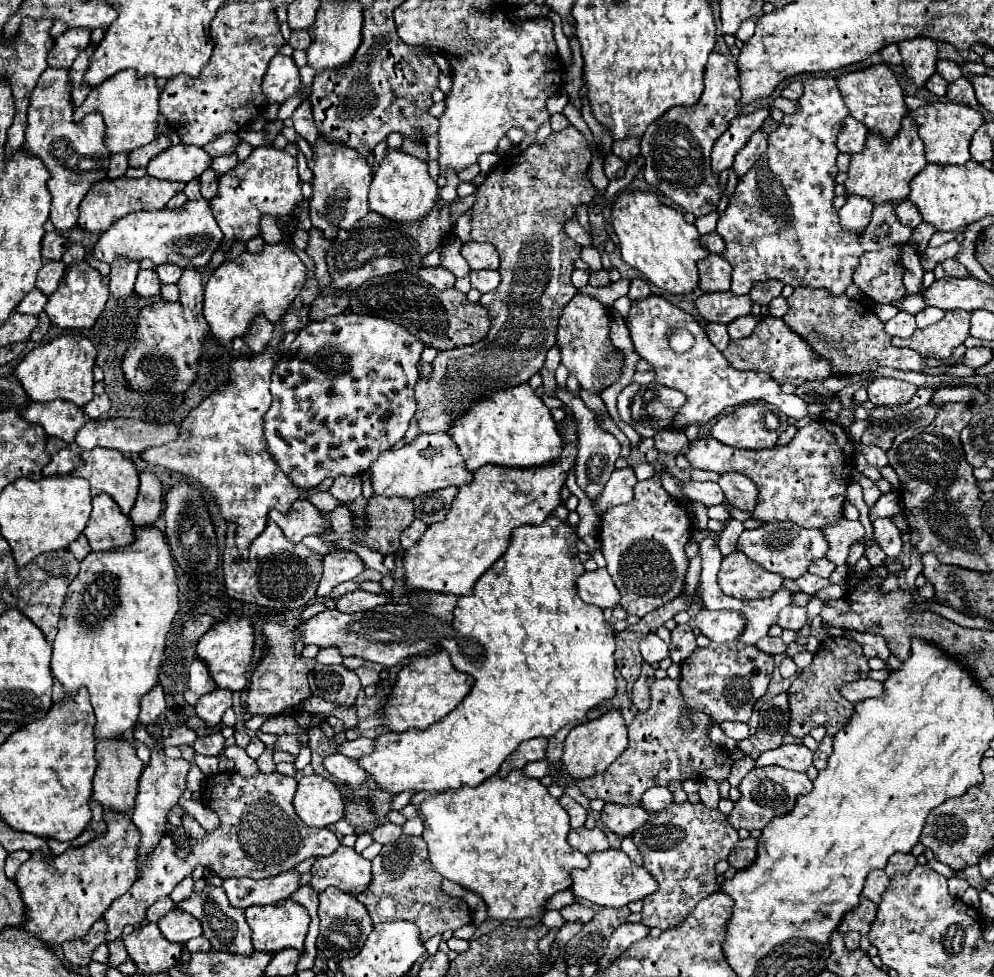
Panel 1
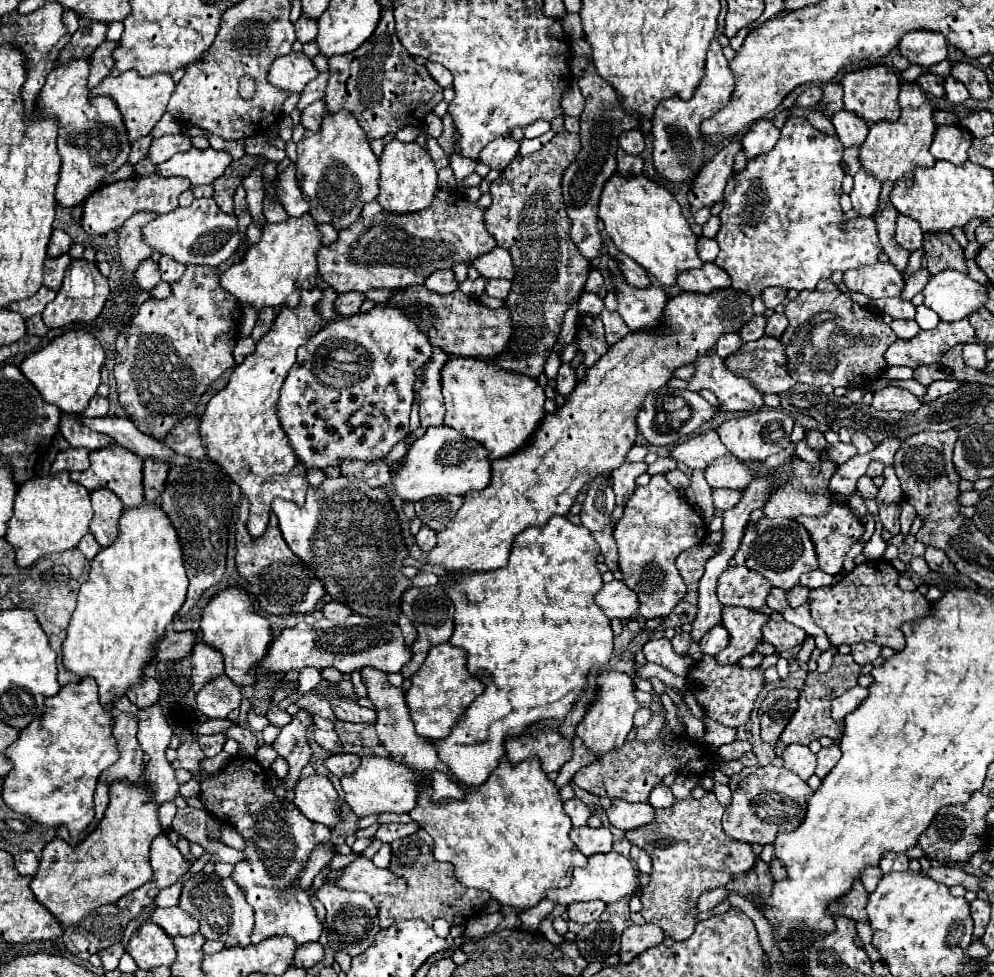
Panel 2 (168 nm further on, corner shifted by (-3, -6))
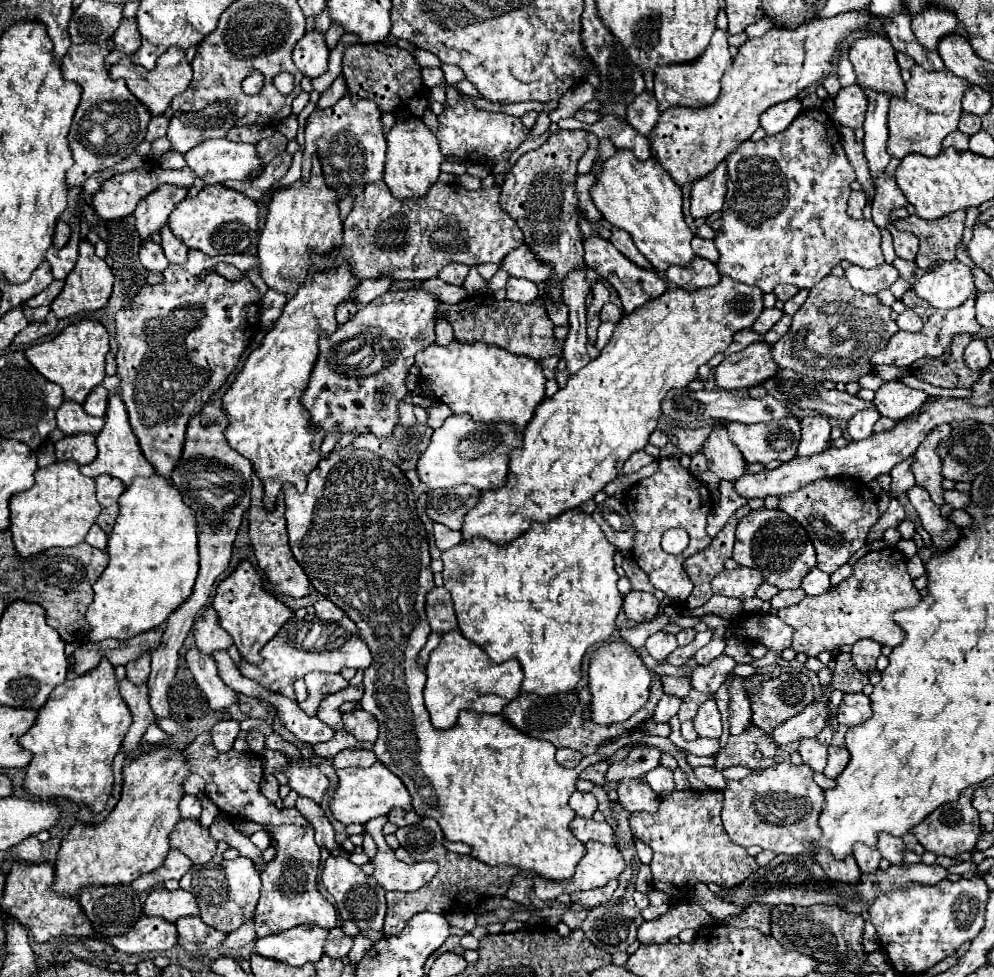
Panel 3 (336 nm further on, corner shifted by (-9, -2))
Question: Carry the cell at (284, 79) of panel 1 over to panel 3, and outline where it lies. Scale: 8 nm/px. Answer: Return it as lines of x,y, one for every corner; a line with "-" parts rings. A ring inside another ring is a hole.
306,32
304,38
296,44
292,60
296,68
306,78
316,78
326,72
328,66
328,48
324,42
324,36
320,32

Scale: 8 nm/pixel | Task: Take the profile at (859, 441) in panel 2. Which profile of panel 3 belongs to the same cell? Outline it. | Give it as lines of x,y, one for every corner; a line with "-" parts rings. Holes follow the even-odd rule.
860,410
852,416
852,420
848,422
848,436
852,440
864,440
872,436
872,426
874,422
880,418
880,414
876,410

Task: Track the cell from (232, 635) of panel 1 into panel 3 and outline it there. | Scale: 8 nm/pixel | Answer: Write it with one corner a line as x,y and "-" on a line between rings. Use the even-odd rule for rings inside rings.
242,562
228,578
224,578
218,584
216,596
212,600
212,606
214,606
216,614
218,614
220,626
232,636
240,656
244,660
248,660
250,664
260,664
262,662
260,650
264,648
264,644
268,640
272,640
272,636
276,636
276,632
292,616
292,612
282,602
278,602
272,594
268,594
260,586
260,582
262,582
262,578
252,568
252,564
250,562

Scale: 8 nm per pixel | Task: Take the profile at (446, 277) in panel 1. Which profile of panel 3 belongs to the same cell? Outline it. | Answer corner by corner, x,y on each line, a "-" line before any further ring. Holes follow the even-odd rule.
448,264
442,272
440,272
440,280
448,282
448,284
456,284
456,286
462,286
466,274
468,274
470,266
464,266
464,264

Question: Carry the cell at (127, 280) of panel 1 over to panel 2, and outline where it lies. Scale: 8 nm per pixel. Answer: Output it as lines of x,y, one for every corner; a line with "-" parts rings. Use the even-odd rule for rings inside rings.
136,212
130,216
130,220
124,222
124,226
118,230
118,256
122,266
128,272
136,272
138,264
146,258
150,258
152,248
142,240
142,228
150,220
154,220
154,212

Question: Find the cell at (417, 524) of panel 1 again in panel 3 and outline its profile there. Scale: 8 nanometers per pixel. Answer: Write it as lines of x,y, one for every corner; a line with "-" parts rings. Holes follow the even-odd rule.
434,524
434,540
436,540
436,546
440,552
456,546
462,542
462,534
460,532
454,532
450,528
444,528
442,524

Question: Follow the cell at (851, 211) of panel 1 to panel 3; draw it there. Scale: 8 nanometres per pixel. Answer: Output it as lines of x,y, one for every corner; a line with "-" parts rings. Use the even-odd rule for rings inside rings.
866,92
868,96
868,112
864,122
864,156
868,160
870,176
872,180
878,180
878,176
884,174
884,168
890,162
890,154
886,152
886,140
888,140
888,126
886,126
886,114
890,96
884,96
880,92

